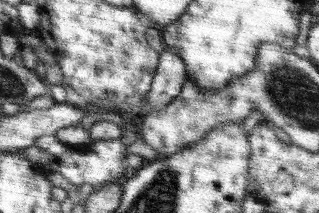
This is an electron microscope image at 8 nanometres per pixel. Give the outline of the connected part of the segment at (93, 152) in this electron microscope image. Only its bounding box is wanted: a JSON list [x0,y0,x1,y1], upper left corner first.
[33,134,131,188]

